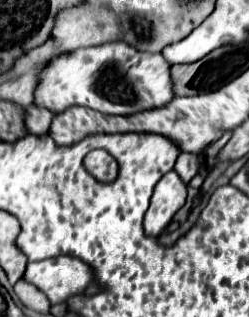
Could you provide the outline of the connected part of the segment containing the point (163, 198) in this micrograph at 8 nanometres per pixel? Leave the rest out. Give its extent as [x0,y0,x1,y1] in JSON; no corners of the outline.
[143,171,187,237]

